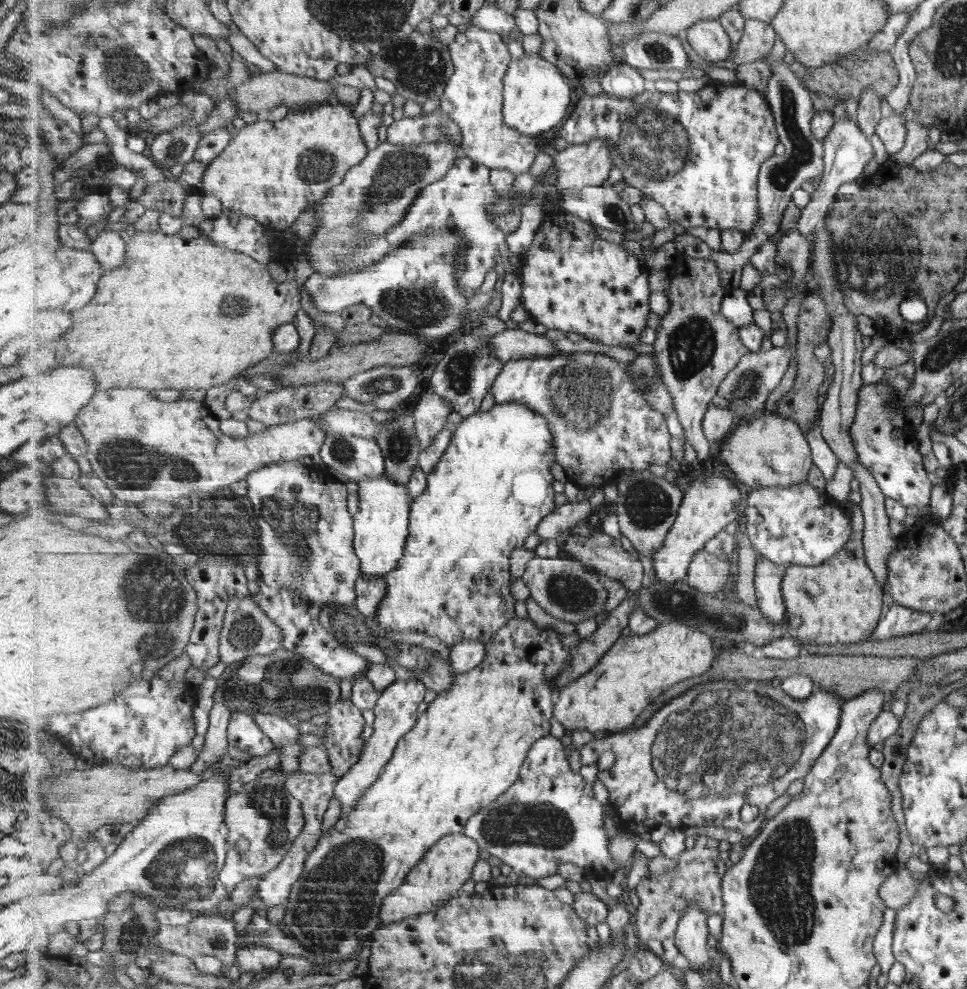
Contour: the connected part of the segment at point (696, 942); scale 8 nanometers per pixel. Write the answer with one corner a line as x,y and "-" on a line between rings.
696,905
688,907
675,936
675,945
679,952
686,957
690,967
693,969
703,968
711,960
709,956
709,946
707,946
707,938
709,938
710,930
708,924
708,916
705,915

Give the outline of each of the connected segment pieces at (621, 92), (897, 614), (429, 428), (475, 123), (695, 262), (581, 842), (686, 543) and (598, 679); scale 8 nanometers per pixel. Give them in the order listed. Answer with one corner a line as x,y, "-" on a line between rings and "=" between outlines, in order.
618,63
601,78
604,94
617,98
633,98
645,92
645,78
638,68
627,63
=
890,602
879,617
871,640
886,640
921,633
935,622
934,616
932,613
917,612
=
426,392
414,408
417,437
421,450
431,446
433,439
449,427
449,416
455,412
439,393
=
469,25
465,32
457,34
449,52
454,62
454,74
440,97
439,110
445,111
461,126
461,150
475,164
489,169
507,170
515,176
531,173
541,144
507,126
503,116
504,78
511,64
507,44
499,33
=
678,257
676,265
671,270
672,286
665,293
669,301
669,310
663,314
663,320
656,329
654,342
654,354
661,366
662,379
668,385
669,392
673,396
673,404
676,405
676,413
684,429
687,442
697,450
698,463
703,464
703,470
709,469
705,462
713,455
711,441
704,434
704,418
707,414
711,400
718,395
719,388
727,375
741,362
743,356
752,352
740,339
740,327
731,323
721,312
725,300
723,285
721,285
721,268
713,260
703,258
=
552,735
539,739
528,754
520,779
505,794
487,807
483,807
465,824
464,833
477,841
483,850
489,851
503,863
506,863
519,876
545,878
559,872
558,864
575,864
585,869
590,878
595,875
612,877
623,864
616,863
609,854
609,834
603,828
605,808
593,796
593,784
571,770
562,739
=
717,460
712,469
709,476
698,476
689,482
675,524
669,531
664,545
651,557
657,580
661,584
671,586
675,582
685,580
689,564
697,552
703,550
705,544
713,540
721,530
725,530
727,524
737,522
740,518
737,506
745,497
745,491
730,471
=
660,623
659,628
645,636
630,634
621,636
618,642
602,656
602,660
588,674
559,690
554,717
567,730
587,730
594,735
613,734
633,726
637,719
655,700
671,688
678,689
683,681
698,681
706,677
715,662
713,640
708,633
691,625

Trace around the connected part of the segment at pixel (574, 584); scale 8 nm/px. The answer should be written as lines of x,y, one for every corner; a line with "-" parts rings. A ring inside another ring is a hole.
561,555
557,558
533,558
522,579
541,608
561,621
576,625
595,619
608,606
611,594
602,577
579,560

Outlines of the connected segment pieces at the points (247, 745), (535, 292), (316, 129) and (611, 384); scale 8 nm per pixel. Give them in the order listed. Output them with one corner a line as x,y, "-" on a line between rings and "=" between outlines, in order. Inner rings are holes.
231,712
231,720
227,726
227,742
229,747
239,748
254,757
271,754
274,745
250,712
=
549,212
535,233
531,248
522,255
518,275
522,280
521,304
529,312
531,320
547,329
577,332
591,342
605,346
633,348
639,346
641,334
647,330
651,314
652,276
649,267
641,264
639,256
629,254
622,244
608,242
597,235
595,225
574,215
=
333,101
317,104
305,112
292,109
283,120
255,121
237,130
232,144
208,165
202,188
206,195
218,198
232,213
252,217
267,228
285,231
297,224
300,217
327,197
334,187
344,183
345,176
364,162
369,152
351,106
=
601,352
557,353
546,357
529,357
505,363
492,386
496,404
519,402
535,412
541,412
549,422
557,448
557,463
565,470
567,480
586,488
603,486
617,480
626,470
644,471
651,464
665,465
671,460
671,436
665,415
659,412
635,383
627,364

